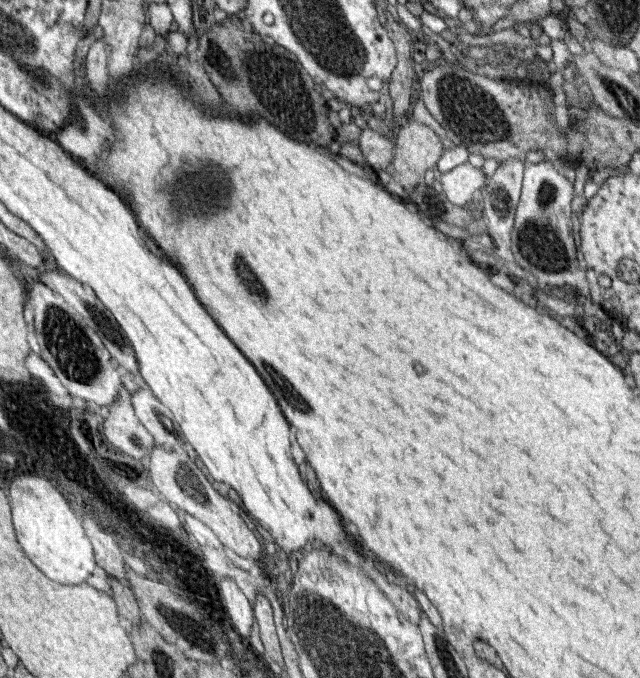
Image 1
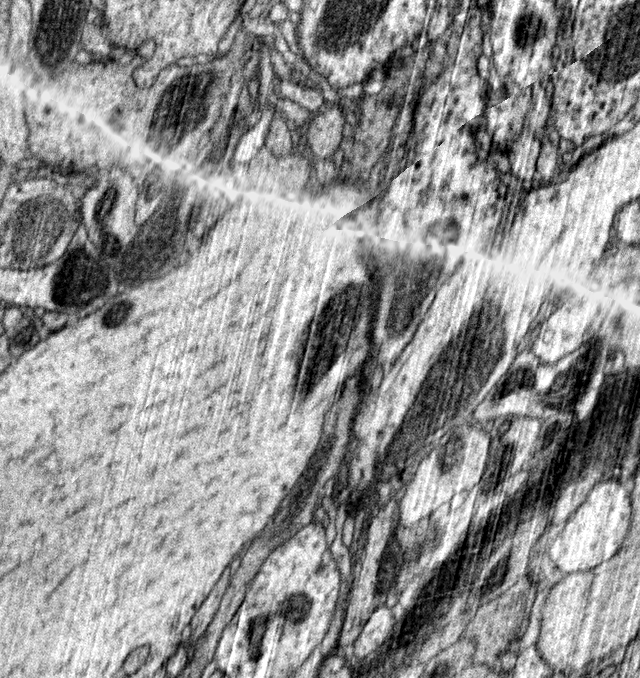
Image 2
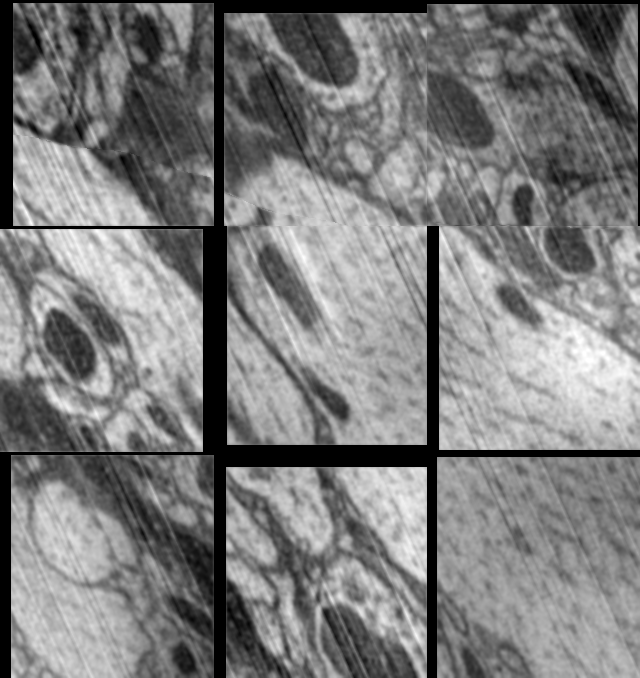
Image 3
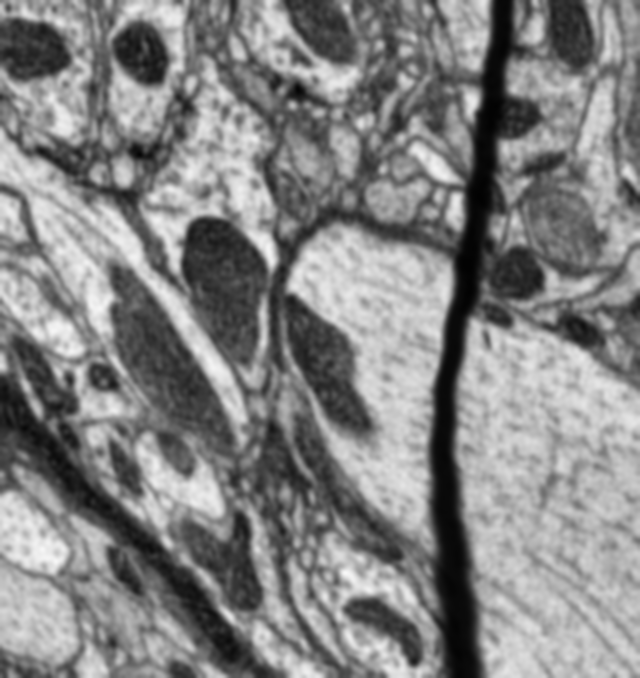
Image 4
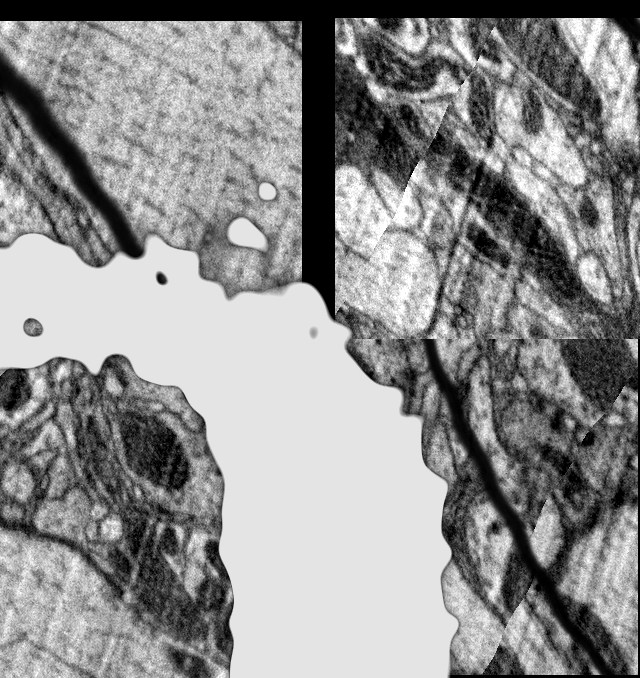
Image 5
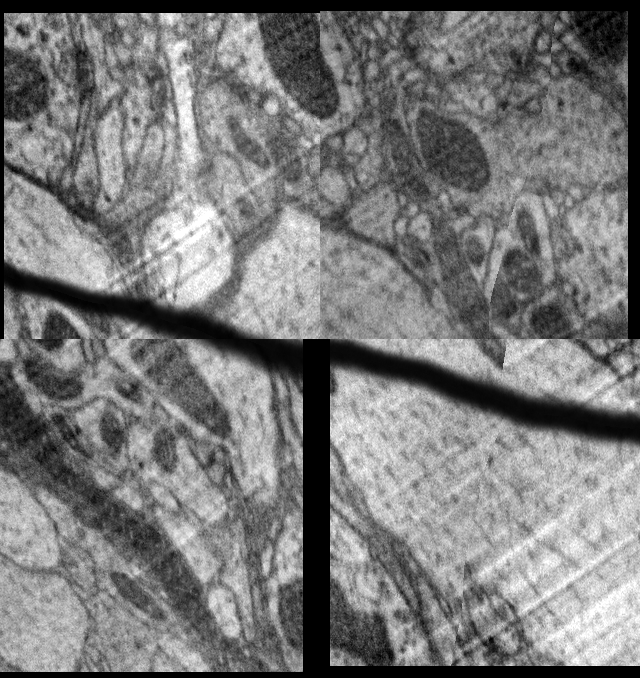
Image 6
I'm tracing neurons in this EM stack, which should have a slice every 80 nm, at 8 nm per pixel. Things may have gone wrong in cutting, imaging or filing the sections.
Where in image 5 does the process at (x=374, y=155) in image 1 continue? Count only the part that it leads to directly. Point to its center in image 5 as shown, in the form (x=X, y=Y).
(x=19, y=483)

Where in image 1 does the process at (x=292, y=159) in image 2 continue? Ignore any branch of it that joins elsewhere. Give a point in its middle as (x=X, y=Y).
(x=418, y=148)

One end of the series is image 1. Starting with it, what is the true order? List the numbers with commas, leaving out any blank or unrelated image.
1, 3, 6, 5, 2, 4

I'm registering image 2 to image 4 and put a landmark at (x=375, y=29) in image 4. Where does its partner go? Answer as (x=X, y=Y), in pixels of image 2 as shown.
(x=308, y=8)

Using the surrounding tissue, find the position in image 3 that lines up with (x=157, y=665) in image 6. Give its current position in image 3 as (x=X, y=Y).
(x=202, y=671)

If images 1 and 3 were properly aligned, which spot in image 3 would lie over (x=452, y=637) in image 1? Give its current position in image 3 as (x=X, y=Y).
(x=478, y=643)

